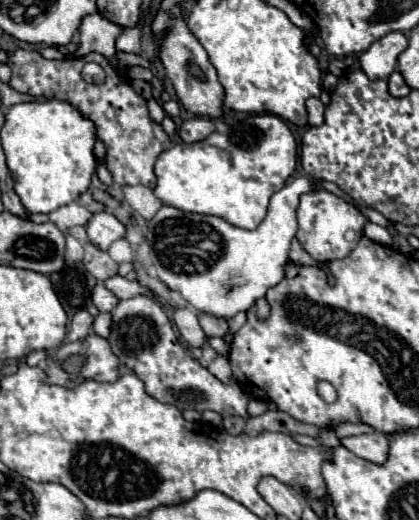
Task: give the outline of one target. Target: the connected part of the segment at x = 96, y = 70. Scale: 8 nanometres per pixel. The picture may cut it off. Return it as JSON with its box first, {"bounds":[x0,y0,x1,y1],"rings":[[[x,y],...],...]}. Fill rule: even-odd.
{"bounds":[82,62,104,84],"rings":[[[94,62],[84,65],[82,76],[88,83],[102,84],[104,82],[102,67]]]}

